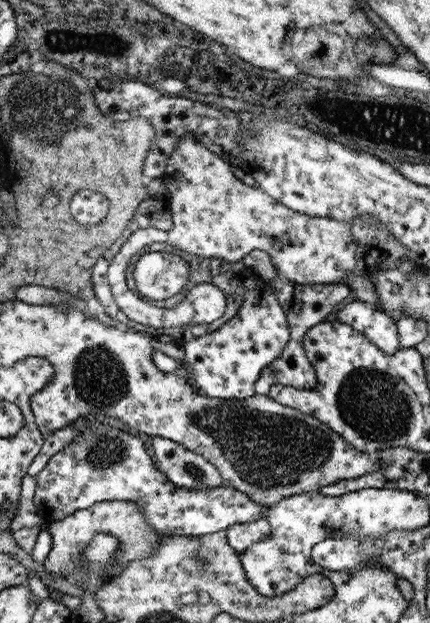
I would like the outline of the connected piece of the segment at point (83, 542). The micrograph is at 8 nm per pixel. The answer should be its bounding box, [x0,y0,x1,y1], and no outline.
[42,501,164,593]

